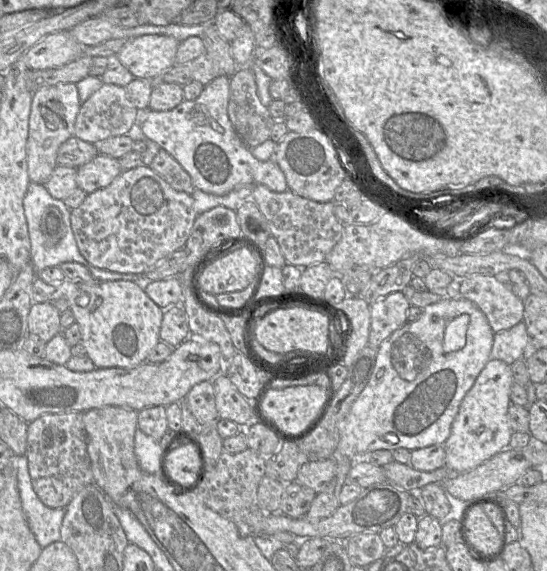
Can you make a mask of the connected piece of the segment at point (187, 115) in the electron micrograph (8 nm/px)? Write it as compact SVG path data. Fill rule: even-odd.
M219 76L194 100L183 100L167 111L140 112L134 128L168 152L190 175L195 188L222 196L248 185L264 185L274 192L288 190L285 175L274 160L260 161L235 132L228 116L230 77Z

